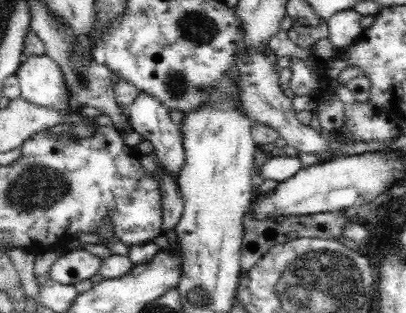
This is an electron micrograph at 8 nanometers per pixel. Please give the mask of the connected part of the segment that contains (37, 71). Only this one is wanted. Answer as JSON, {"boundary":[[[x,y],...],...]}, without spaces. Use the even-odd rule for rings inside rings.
{"boundary":[[[48,54],[24,58],[16,74],[24,100],[66,112],[70,97],[67,85],[60,66]]]}

